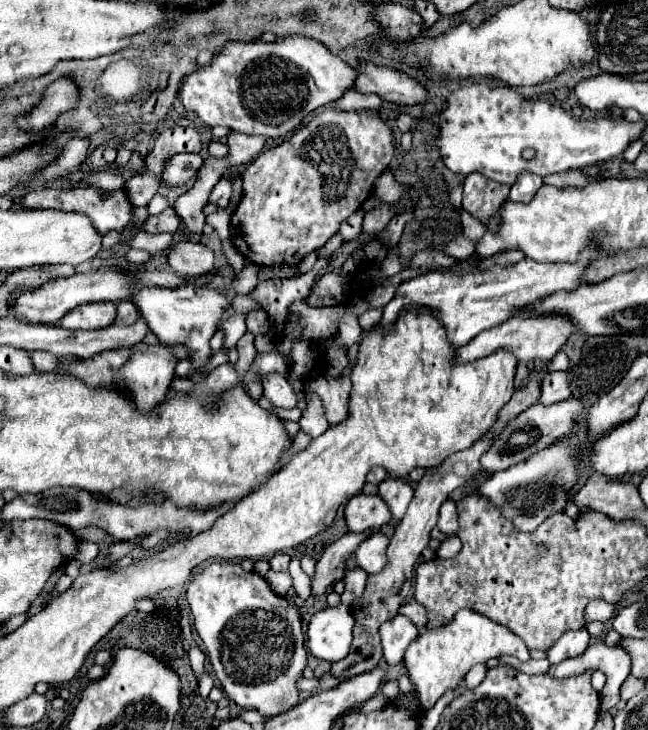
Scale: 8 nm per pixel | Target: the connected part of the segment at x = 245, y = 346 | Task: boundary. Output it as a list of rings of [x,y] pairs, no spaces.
[[[246,331],[244,337],[238,341],[236,349],[238,349],[238,355],[240,355],[240,359],[238,359],[238,363],[236,363],[236,369],[238,369],[240,375],[244,375],[246,369],[248,369],[248,365],[250,365],[250,363],[254,361],[254,357],[256,357],[256,349],[254,349],[254,333]]]

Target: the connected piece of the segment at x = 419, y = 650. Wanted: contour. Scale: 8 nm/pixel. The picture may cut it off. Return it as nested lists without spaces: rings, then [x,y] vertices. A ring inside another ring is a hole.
[[[460,609],[448,625],[424,629],[406,649],[404,663],[416,687],[416,695],[422,709],[430,709],[448,689],[454,689],[464,683],[464,675],[470,671],[472,665],[502,655],[514,655],[520,661],[530,659],[526,643],[518,639],[518,635],[514,635],[510,629],[502,627],[500,623],[494,623],[478,611]]]

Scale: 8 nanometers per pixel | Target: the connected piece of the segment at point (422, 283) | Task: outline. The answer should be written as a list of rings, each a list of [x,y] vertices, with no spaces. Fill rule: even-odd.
[[[592,243],[586,251],[582,251],[580,259],[572,265],[568,263],[552,263],[552,265],[540,265],[538,261],[524,257],[522,261],[518,261],[516,265],[510,267],[490,267],[486,271],[464,271],[464,267],[452,267],[448,271],[428,271],[418,275],[416,279],[410,279],[406,283],[402,283],[396,289],[394,299],[384,307],[382,313],[382,327],[390,329],[390,325],[396,323],[400,311],[404,307],[414,307],[414,309],[430,309],[438,315],[438,319],[442,321],[448,341],[452,347],[462,347],[466,345],[470,339],[474,339],[480,331],[496,327],[498,323],[514,317],[520,309],[526,309],[530,303],[534,303],[536,299],[542,299],[546,295],[552,295],[554,291],[562,291],[562,289],[574,289],[578,287],[582,281],[582,271],[586,269],[586,263],[590,263],[590,259],[598,257],[596,245]]]

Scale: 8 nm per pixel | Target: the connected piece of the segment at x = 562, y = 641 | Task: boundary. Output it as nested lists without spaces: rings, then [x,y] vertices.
[[[582,627],[576,631],[564,631],[558,639],[558,643],[554,643],[554,647],[550,647],[550,651],[546,651],[550,663],[560,663],[564,659],[570,657],[578,657],[582,655],[590,645],[590,633]]]

